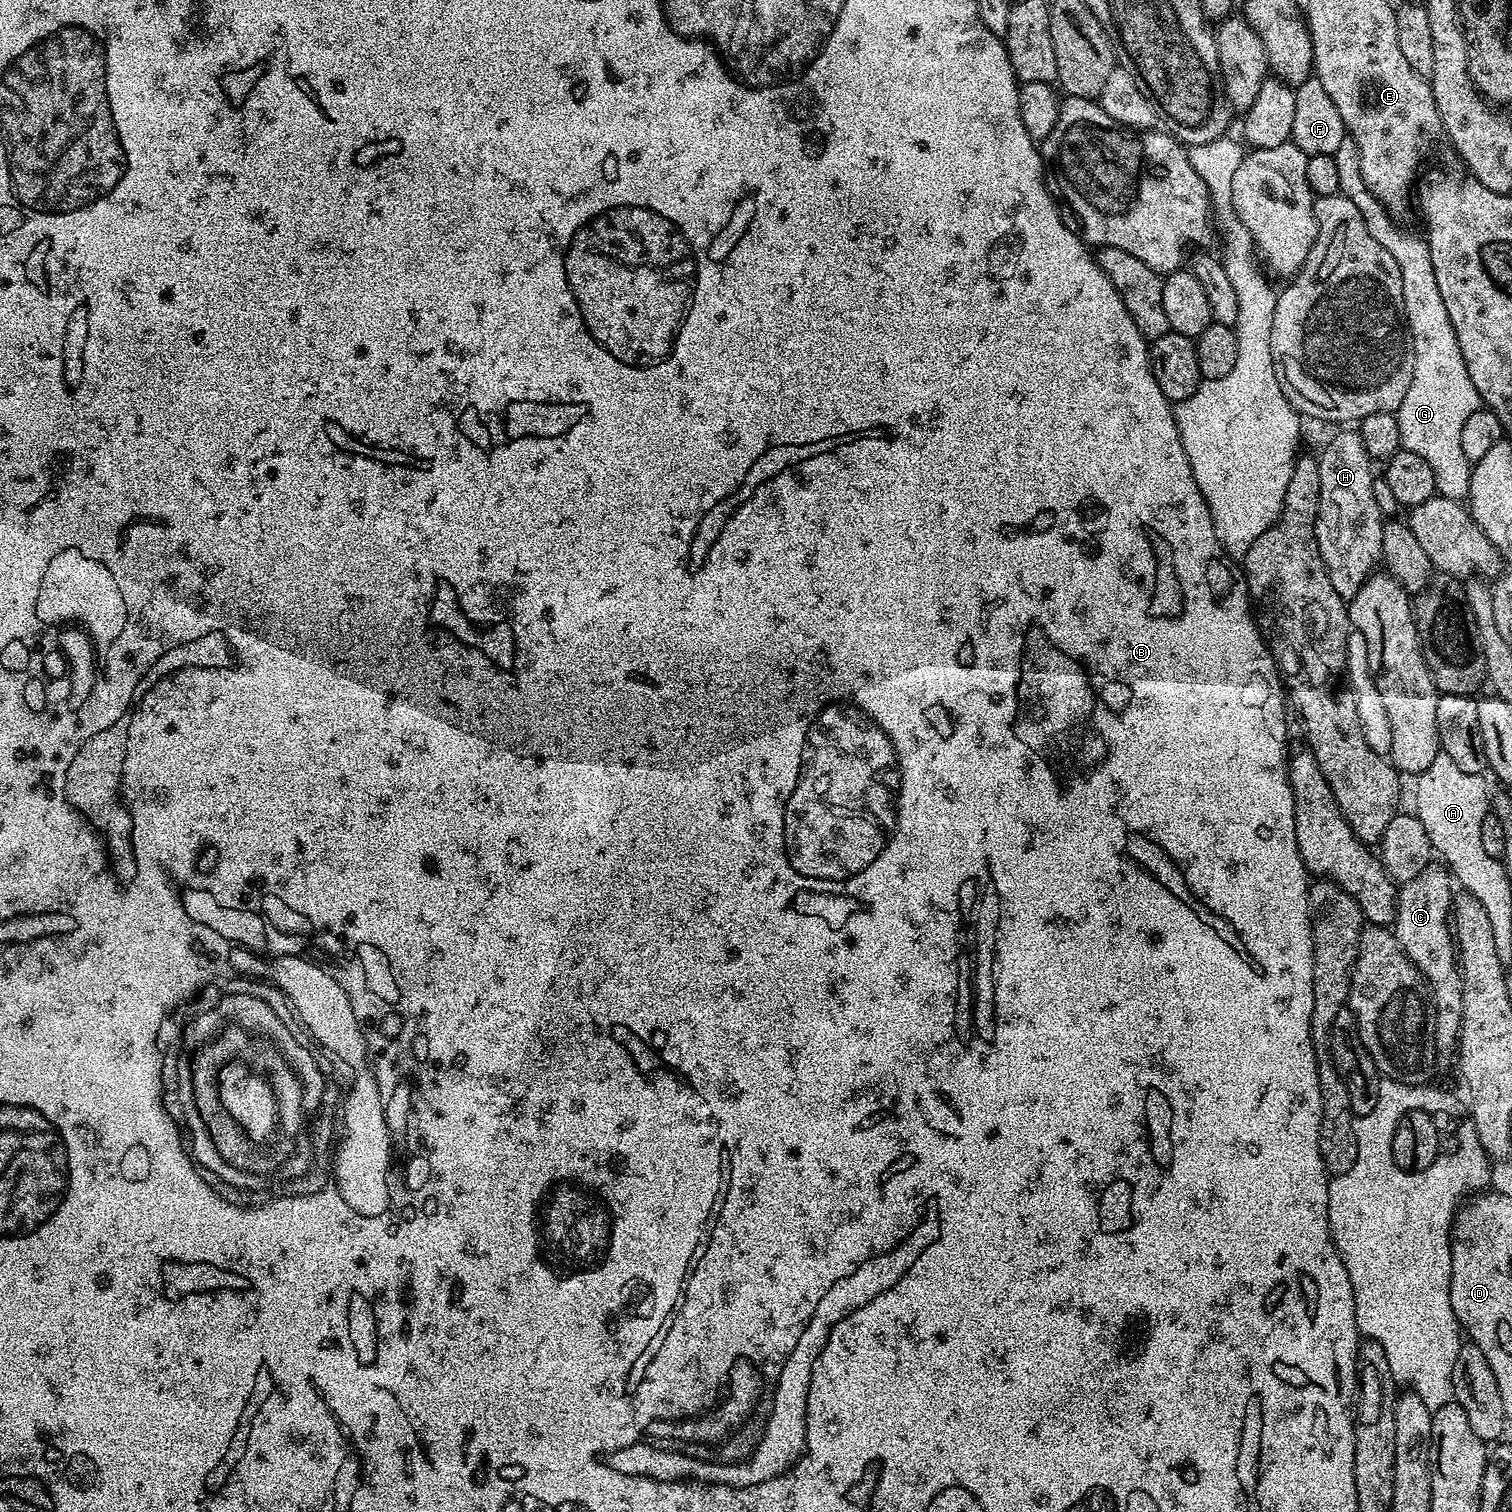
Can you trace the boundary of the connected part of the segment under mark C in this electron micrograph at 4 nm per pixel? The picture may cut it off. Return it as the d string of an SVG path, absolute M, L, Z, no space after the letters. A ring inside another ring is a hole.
M1433 862L1410 882L1399 885L1396 894L1396 922L1394 931L1406 958L1428 981L1430 995L1436 1009L1436 1051L1441 1057L1457 1051L1462 1026L1462 978L1454 932L1450 927L1450 913L1454 908L1454 877L1447 867Z

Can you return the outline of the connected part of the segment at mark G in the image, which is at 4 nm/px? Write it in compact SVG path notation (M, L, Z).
M1345 138L1342 146L1334 155L1338 166L1338 186L1340 195L1350 198L1366 222L1366 230L1398 262L1398 271L1402 273L1402 313L1412 341L1414 354L1414 374L1406 398L1402 398L1400 407L1394 415L1398 424L1400 447L1403 451L1418 454L1434 470L1434 482L1439 495L1451 500L1463 501L1468 495L1472 464L1462 454L1462 426L1470 414L1481 407L1482 401L1470 374L1466 374L1466 362L1462 362L1462 350L1458 350L1458 338L1454 338L1454 326L1450 326L1450 316L1442 303L1442 294L1438 291L1438 282L1434 279L1434 268L1430 263L1427 240L1410 232L1403 232L1395 224L1393 213L1384 207L1384 203L1362 182L1362 170L1358 158L1358 146L1351 138Z

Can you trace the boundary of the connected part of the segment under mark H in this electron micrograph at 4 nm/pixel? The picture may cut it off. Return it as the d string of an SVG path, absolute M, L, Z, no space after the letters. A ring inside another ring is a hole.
M1359 431L1340 432L1324 448L1324 453L1319 453L1320 462L1320 501L1316 515L1316 541L1318 550L1322 554L1322 562L1326 566L1326 574L1330 574L1330 586L1338 590L1340 597L1345 602L1350 602L1354 594L1366 583L1369 576L1373 575L1375 564L1381 563L1382 557L1382 530L1385 517L1378 510L1374 502L1374 477L1373 461L1367 454L1363 438Z

